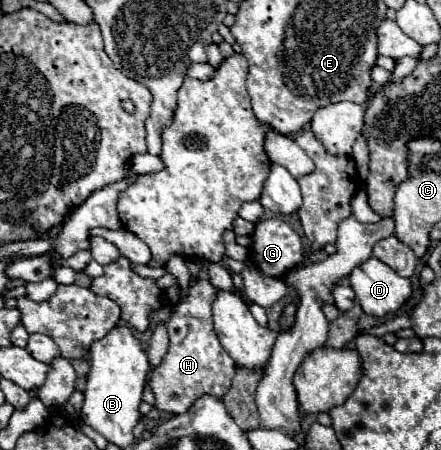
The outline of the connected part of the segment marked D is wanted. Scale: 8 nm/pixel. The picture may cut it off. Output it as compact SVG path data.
M369 258L355 266L353 274L349 274L349 282L363 312L377 318L399 310L413 292L407 278L401 278L377 258Z

